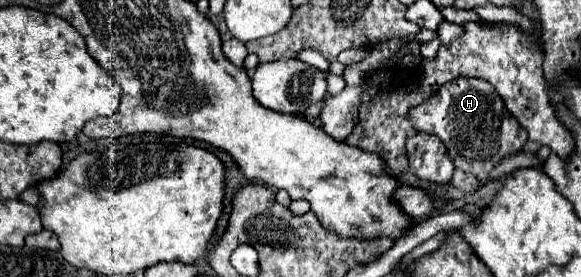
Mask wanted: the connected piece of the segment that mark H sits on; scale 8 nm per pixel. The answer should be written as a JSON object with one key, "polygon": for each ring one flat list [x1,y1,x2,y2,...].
{"polygon":[[456,77,420,105,410,107,408,117,416,131,434,133,442,139,456,169,476,175,482,183,490,179,492,169,500,165,504,157,520,153,528,141,526,131,508,115,500,95,484,79]]}

